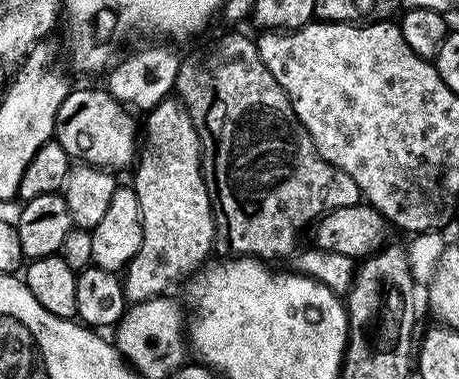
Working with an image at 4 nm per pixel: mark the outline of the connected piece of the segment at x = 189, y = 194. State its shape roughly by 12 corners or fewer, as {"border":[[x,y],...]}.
{"border":[[189,111],[147,117],[133,188],[131,303],[213,253],[216,210]]}

